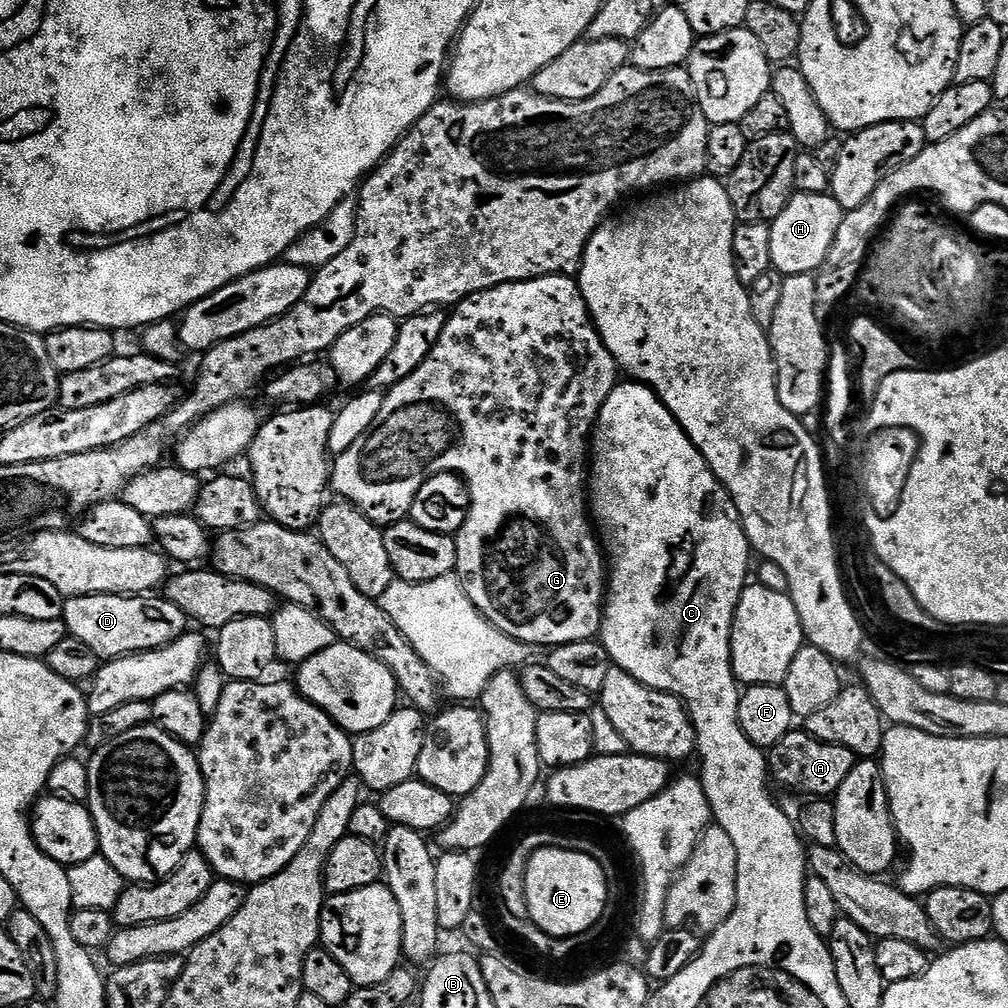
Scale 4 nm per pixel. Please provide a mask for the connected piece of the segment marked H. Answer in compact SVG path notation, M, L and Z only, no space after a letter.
M796 192L792 200L770 224L770 258L772 268L784 277L794 274L812 274L828 264L834 234L842 226L845 210L831 194Z

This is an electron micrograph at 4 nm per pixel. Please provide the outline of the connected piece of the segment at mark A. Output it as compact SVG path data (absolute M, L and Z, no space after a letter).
M793 730L788 732L767 753L768 770L773 781L776 780L784 788L792 792L801 792L804 798L832 798L850 778L850 770L858 763L858 758L846 746L834 746L830 742L822 742L809 732Z

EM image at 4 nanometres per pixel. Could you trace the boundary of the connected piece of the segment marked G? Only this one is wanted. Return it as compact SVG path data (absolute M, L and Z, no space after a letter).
M571 275L539 276L536 280L519 280L513 284L499 284L485 292L467 296L451 309L445 319L444 329L430 354L407 376L387 389L382 410L376 420L350 450L339 453L330 468L330 488L339 499L347 500L359 512L366 514L376 524L387 526L405 519L419 488L434 475L443 472L456 473L468 488L470 506L465 524L455 535L456 577L466 590L470 602L491 624L498 626L502 636L520 640L525 646L541 644L544 650L551 650L557 644L591 640L599 633L600 621L604 619L606 599L606 557L590 519L590 500L586 495L586 481L590 476L590 441L596 427L596 419L608 395L618 383L616 359L606 350L598 334L579 283Z

